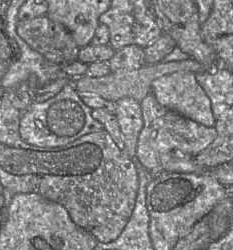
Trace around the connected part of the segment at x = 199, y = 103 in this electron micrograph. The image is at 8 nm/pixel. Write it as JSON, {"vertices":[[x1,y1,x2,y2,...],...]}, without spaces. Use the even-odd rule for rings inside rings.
{"vertices":[[187,71,164,75,152,82,151,92,157,101,193,121,215,127,211,101,198,83,195,73]]}

